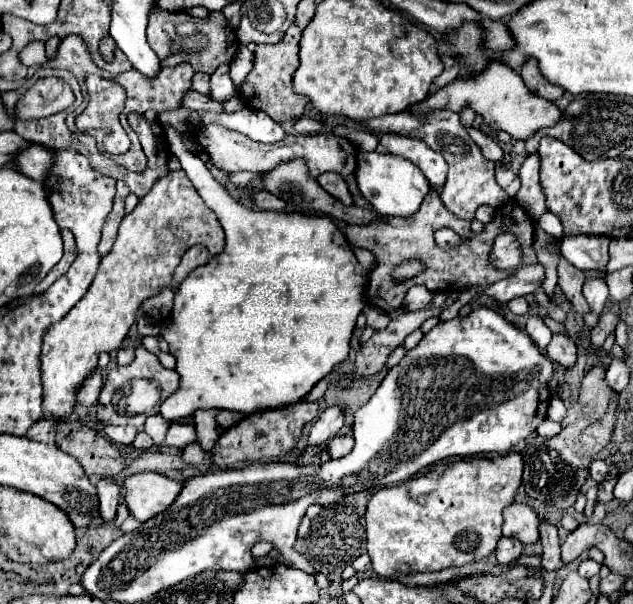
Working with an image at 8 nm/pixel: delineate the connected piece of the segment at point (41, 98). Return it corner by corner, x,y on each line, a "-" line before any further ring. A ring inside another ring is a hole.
39,78
19,100
17,116
21,120
45,118
69,108
73,100
71,88
61,78

